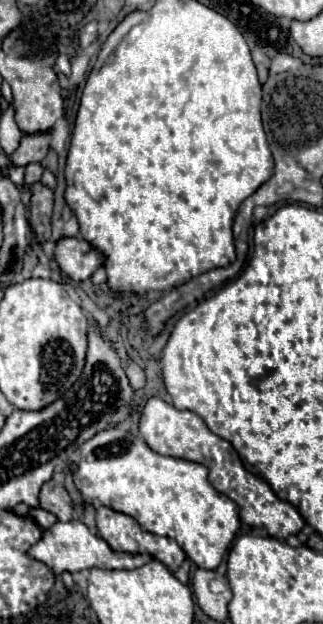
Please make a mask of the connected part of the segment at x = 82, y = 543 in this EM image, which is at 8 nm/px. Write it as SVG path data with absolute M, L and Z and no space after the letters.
M57 522L51 528L43 532L43 538L29 550L29 556L35 560L41 560L53 568L53 572L79 572L79 570L89 570L89 568L107 568L107 570L135 570L151 560L151 556L143 554L127 554L127 552L113 552L109 544L91 534L89 528L83 522Z

